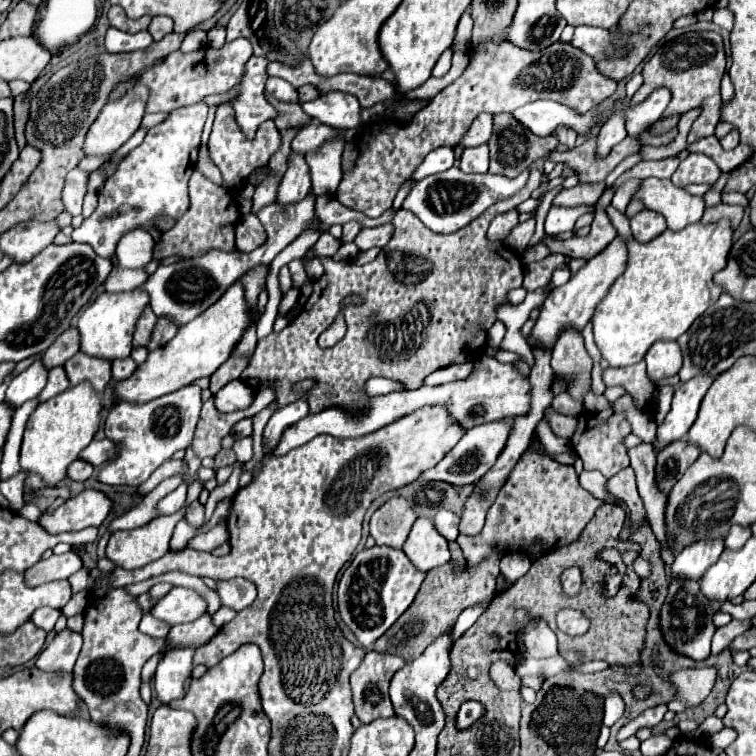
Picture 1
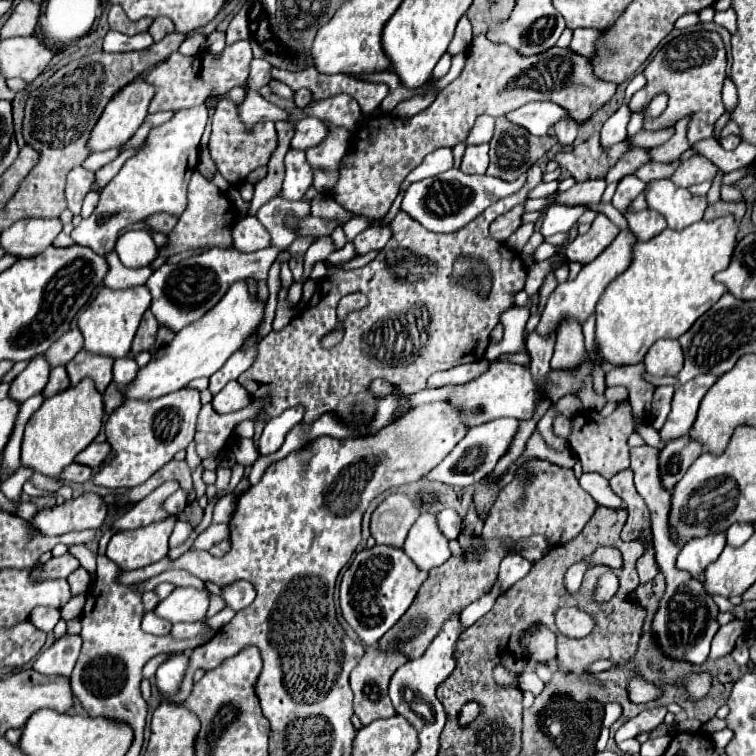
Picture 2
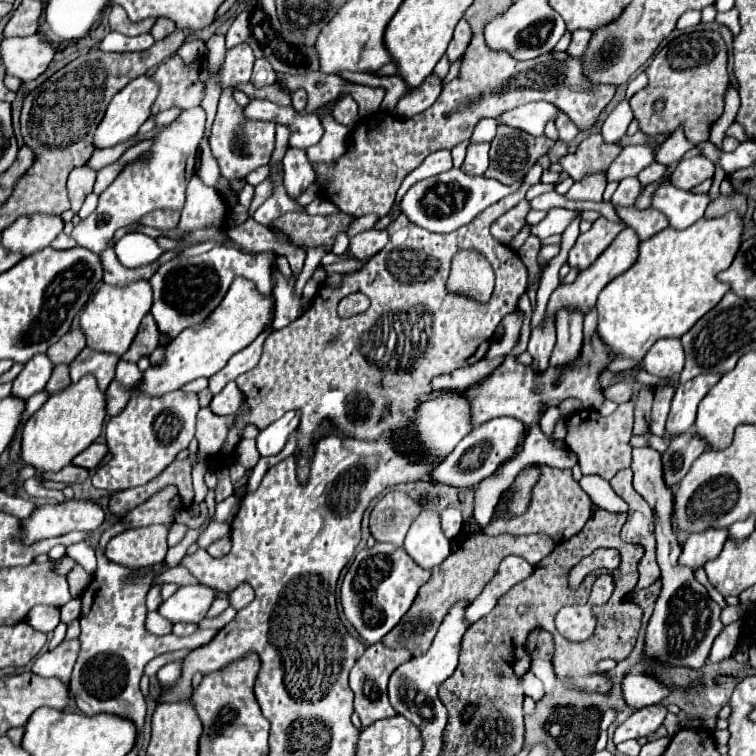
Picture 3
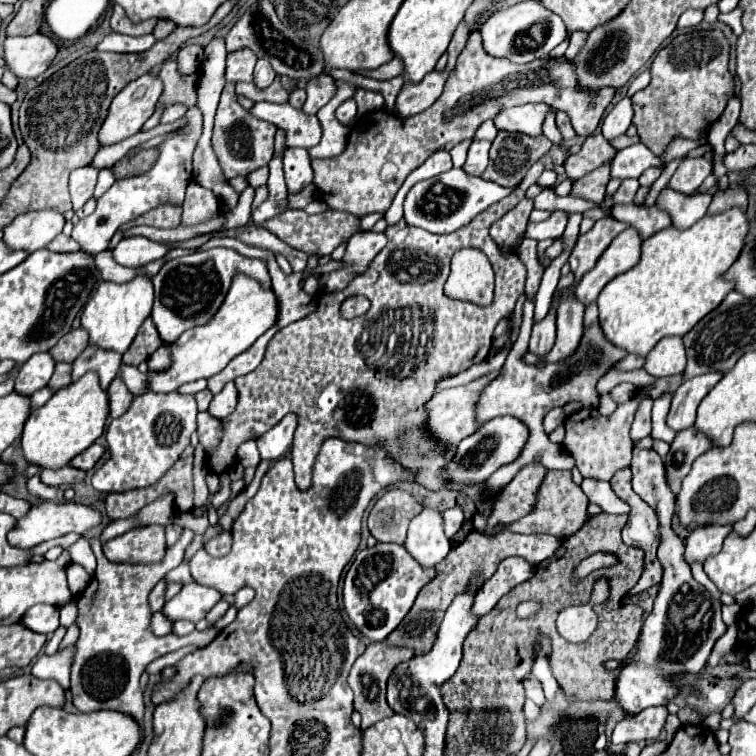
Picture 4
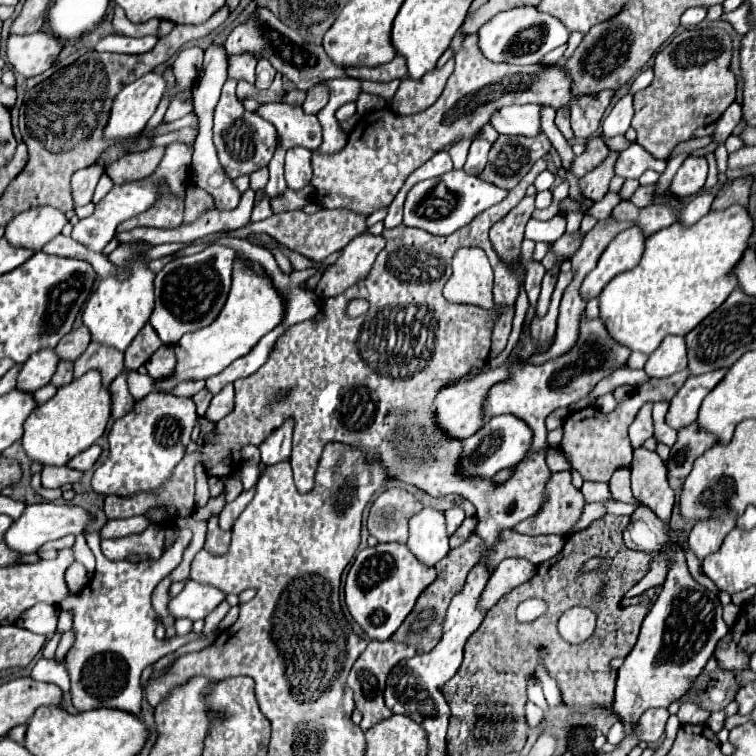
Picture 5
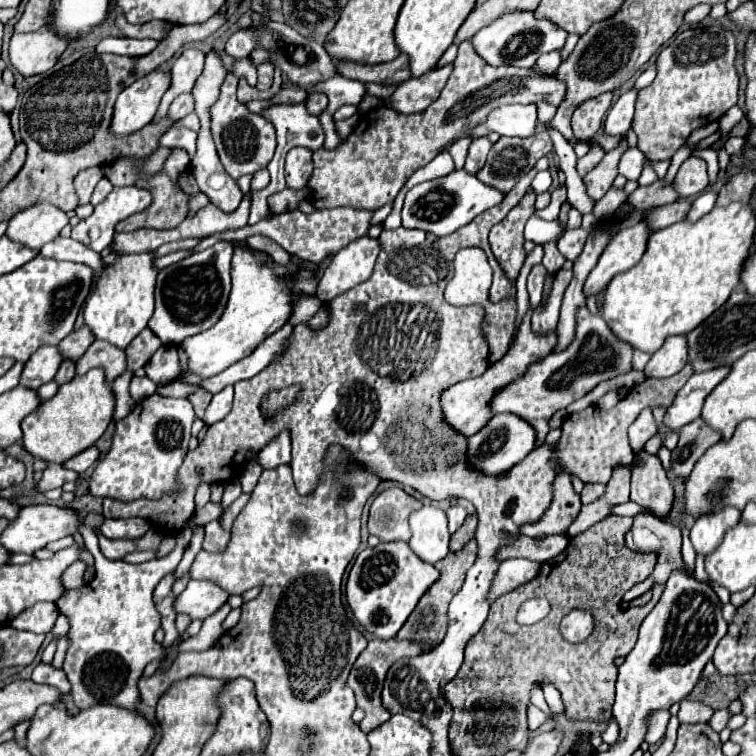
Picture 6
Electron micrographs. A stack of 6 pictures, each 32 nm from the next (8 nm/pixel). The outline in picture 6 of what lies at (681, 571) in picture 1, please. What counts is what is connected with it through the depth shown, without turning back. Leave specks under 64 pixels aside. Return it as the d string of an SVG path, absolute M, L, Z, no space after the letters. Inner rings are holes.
M724 508L718 514L708 514L698 518L690 530L690 540L696 554L708 556L710 552L714 552L720 546L724 534L738 524L738 518L740 510L736 508Z

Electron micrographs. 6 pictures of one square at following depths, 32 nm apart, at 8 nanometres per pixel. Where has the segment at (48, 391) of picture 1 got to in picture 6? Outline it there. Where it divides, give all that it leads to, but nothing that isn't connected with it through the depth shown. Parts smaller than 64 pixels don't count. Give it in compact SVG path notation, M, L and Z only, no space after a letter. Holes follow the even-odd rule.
M64 360L64 362L60 364L56 376L54 376L54 382L56 382L56 384L66 384L66 382L70 382L72 378L74 378L74 362L72 362L72 360Z

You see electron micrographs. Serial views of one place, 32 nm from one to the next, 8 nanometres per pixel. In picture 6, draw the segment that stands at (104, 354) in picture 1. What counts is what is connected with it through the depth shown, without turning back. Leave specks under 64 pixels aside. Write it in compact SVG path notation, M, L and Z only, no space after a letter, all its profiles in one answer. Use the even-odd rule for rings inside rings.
M150 252L128 254L98 278L96 290L90 294L84 306L84 324L92 330L96 340L104 340L120 350L126 350L126 346L140 334L140 330L146 328L154 312L154 282L158 274L152 266L152 260L154 256Z

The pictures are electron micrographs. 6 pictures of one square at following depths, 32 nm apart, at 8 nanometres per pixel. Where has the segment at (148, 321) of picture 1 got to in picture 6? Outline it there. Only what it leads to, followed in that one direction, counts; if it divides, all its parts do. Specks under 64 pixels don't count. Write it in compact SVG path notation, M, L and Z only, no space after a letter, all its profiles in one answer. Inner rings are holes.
M144 328L140 336L136 336L136 340L132 340L132 344L126 348L128 370L136 372L138 368L142 368L160 346L162 346L160 338L150 328Z

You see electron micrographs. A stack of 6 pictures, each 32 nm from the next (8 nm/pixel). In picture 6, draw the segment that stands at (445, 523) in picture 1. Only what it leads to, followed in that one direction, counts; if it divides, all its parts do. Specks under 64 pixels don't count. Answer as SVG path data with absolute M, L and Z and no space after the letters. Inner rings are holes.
M452 506L452 508L446 510L446 516L448 516L448 532L454 534L466 518L466 510L462 506Z

